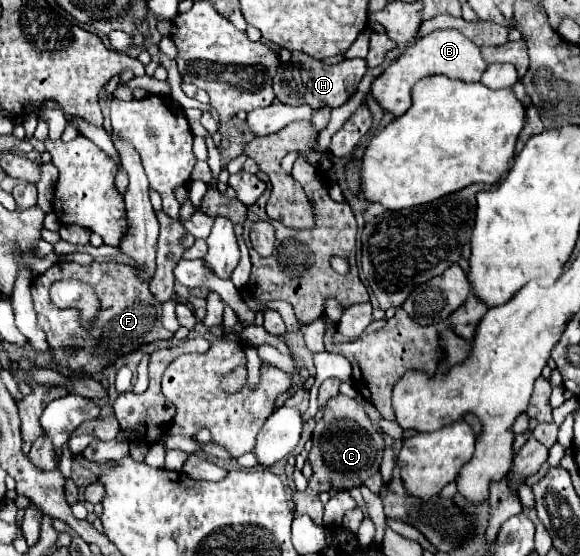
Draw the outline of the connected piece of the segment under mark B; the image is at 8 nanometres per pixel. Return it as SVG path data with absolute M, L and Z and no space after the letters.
M434 30L428 36L418 38L412 46L408 46L406 52L372 82L372 94L386 112L402 116L412 106L412 88L420 78L432 74L446 74L450 78L478 82L486 68L488 62L482 58L480 46L468 40L460 30Z

